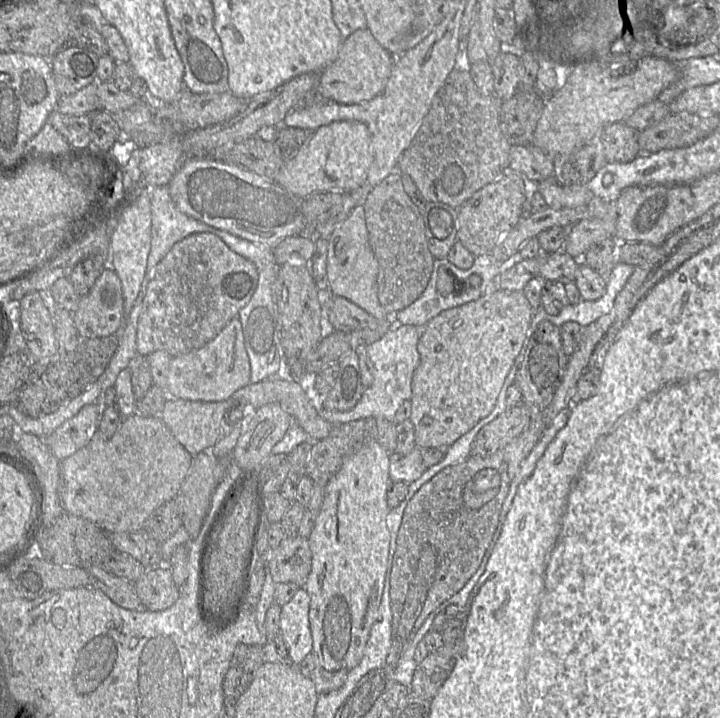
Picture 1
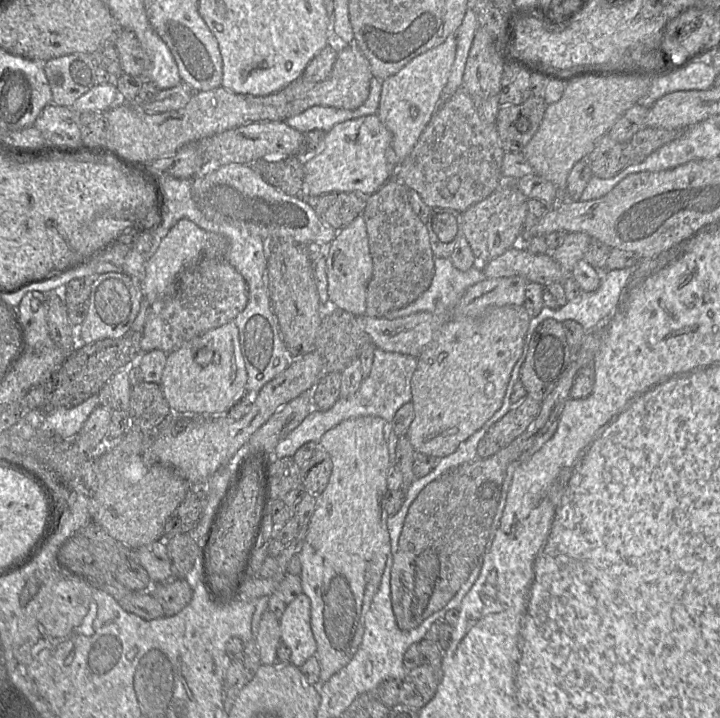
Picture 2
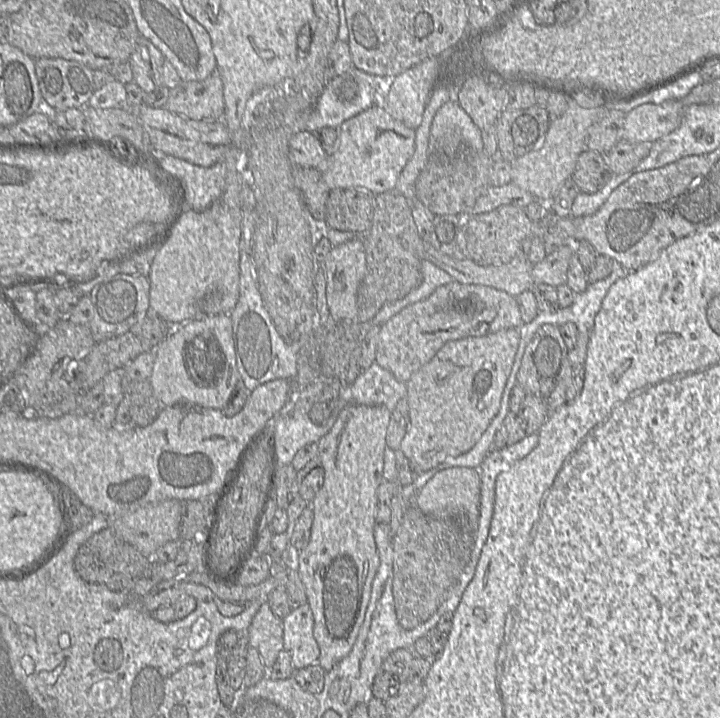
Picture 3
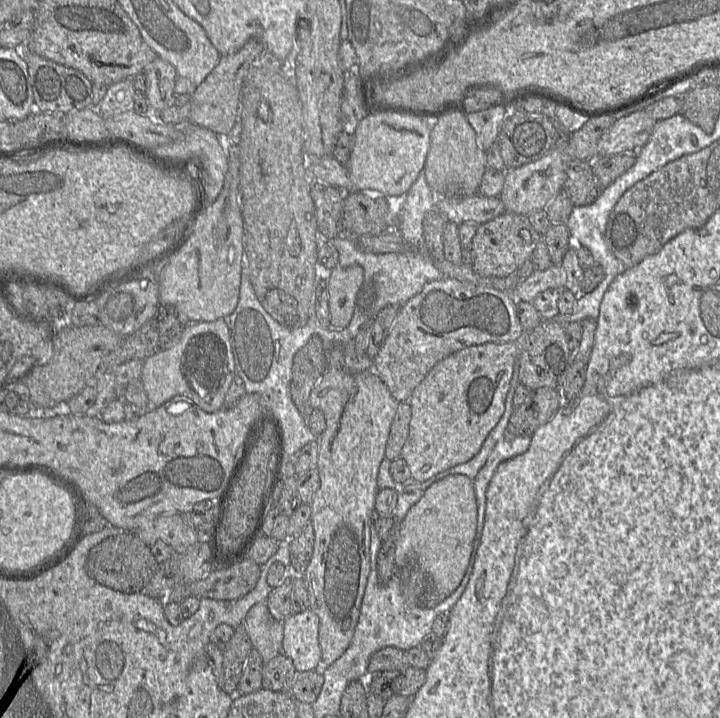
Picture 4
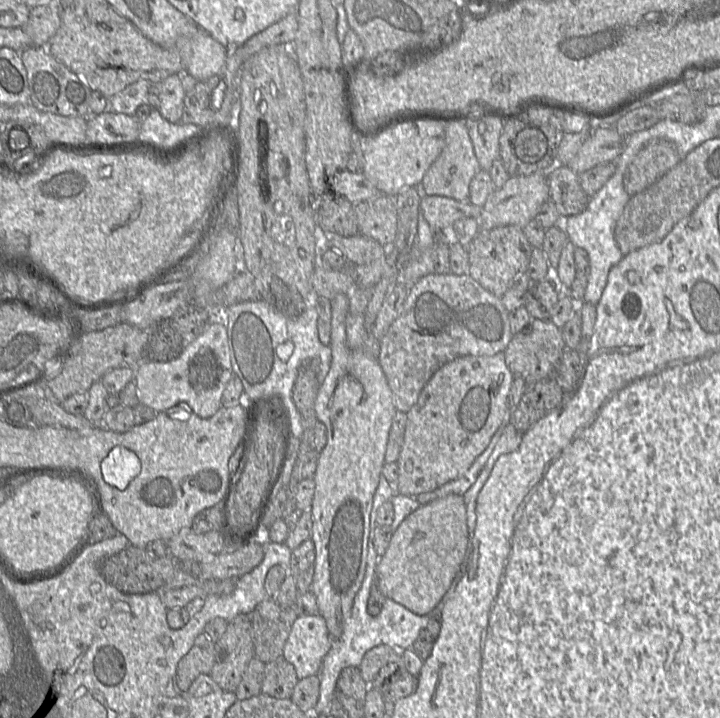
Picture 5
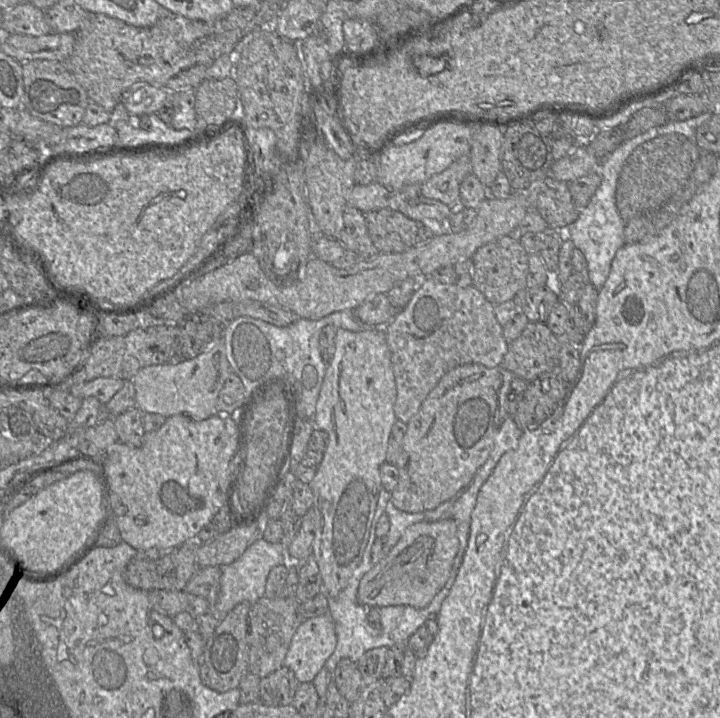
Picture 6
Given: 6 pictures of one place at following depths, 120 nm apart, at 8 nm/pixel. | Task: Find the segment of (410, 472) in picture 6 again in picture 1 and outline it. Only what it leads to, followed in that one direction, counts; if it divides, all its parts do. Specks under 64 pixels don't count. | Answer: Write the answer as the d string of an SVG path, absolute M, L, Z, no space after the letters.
M495 288L476 300L442 311L421 330L419 362L412 376L412 410L416 447L451 446L494 409L505 379L524 345L534 311L523 291Z

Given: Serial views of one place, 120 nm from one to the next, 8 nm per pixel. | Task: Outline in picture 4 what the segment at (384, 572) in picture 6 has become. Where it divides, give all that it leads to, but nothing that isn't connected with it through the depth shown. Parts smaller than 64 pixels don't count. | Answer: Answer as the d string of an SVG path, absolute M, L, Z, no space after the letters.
M451 474L428 487L398 523L395 566L416 571L409 574L416 579L415 601L420 609L439 605L461 582L473 550L477 517L473 480Z

